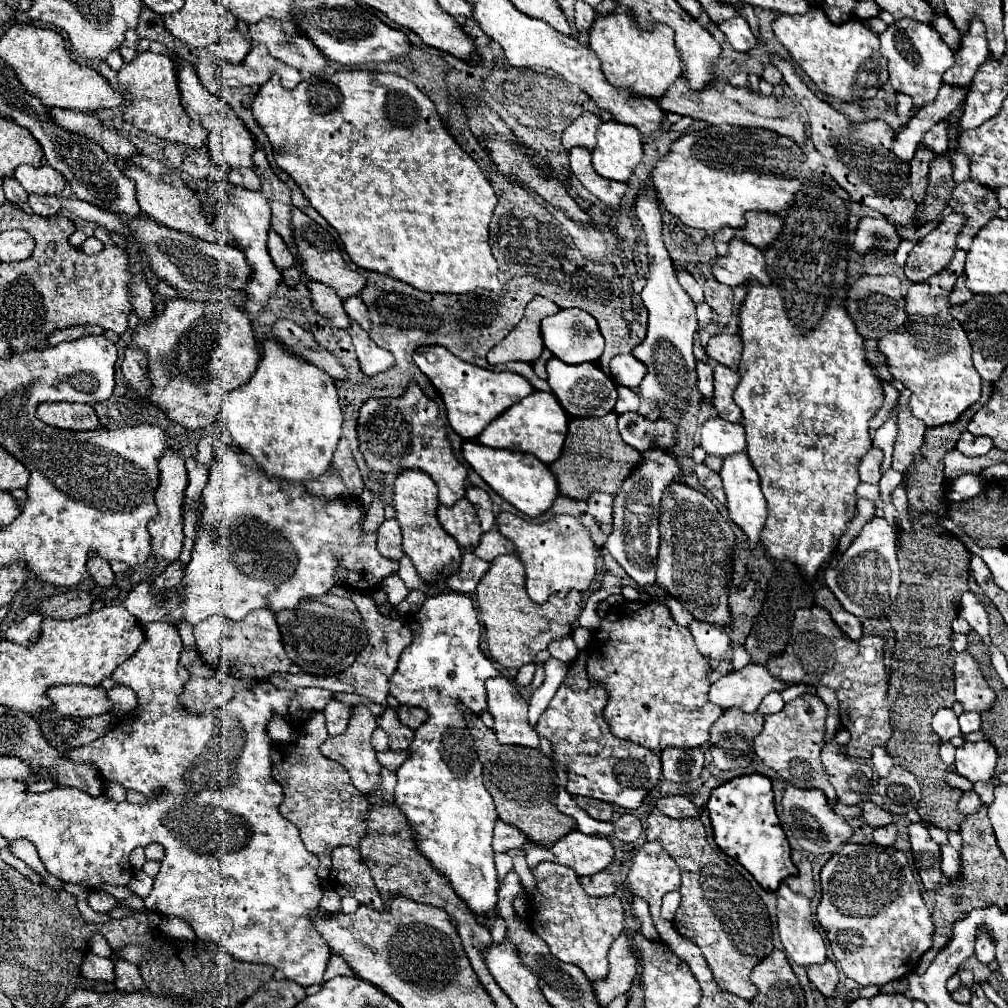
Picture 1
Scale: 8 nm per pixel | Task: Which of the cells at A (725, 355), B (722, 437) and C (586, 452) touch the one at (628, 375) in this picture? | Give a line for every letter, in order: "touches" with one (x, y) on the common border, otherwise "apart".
A: apart
B: apart
C: apart

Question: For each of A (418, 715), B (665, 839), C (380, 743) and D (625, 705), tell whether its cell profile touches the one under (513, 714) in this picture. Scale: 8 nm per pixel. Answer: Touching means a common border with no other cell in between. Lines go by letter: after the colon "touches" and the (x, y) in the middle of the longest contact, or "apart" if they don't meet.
A: apart
B: apart
C: apart
D: apart

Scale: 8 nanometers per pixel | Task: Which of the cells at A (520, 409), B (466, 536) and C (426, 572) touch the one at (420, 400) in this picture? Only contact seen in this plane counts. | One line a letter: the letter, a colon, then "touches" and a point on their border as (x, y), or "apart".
A: apart
B: touches (453, 504)
C: touches (429, 477)

